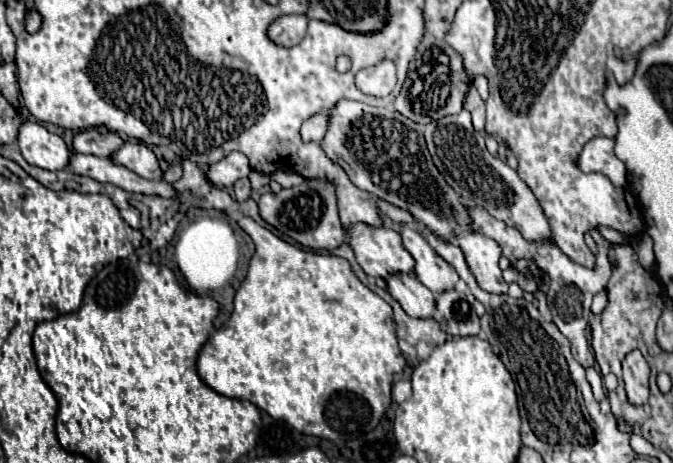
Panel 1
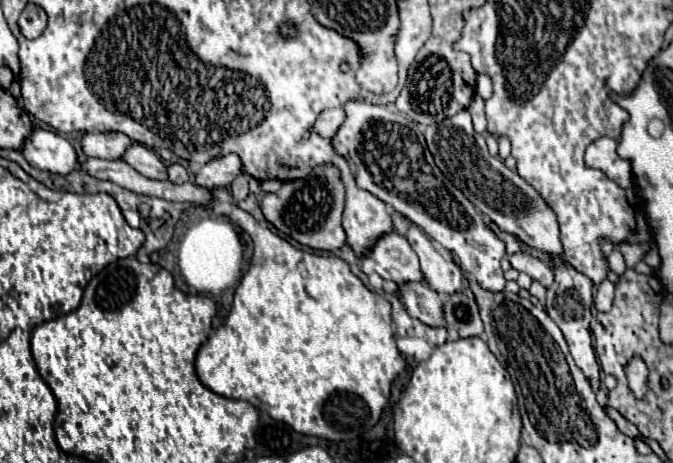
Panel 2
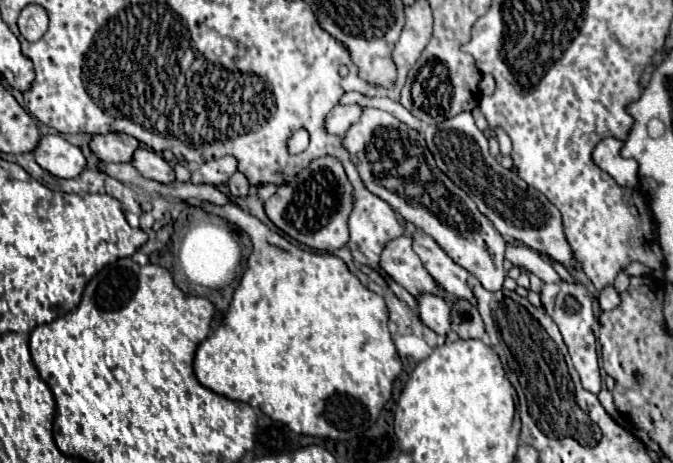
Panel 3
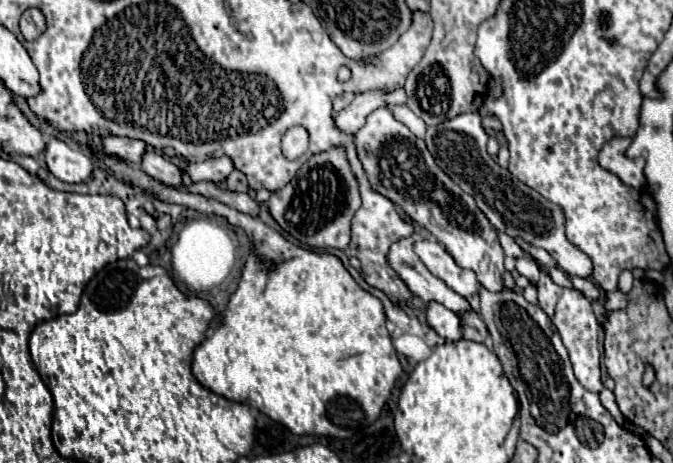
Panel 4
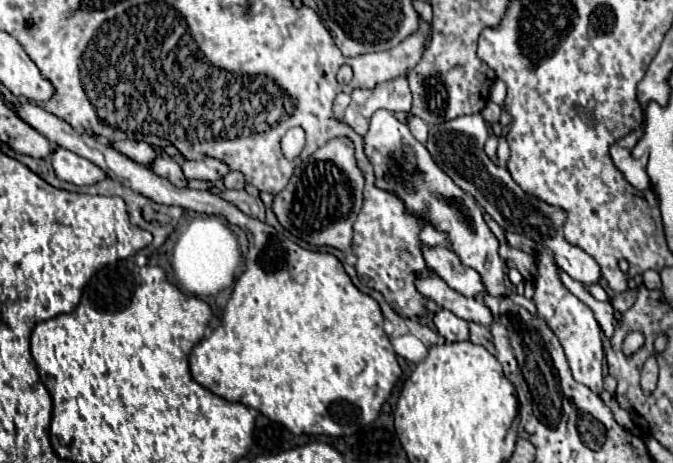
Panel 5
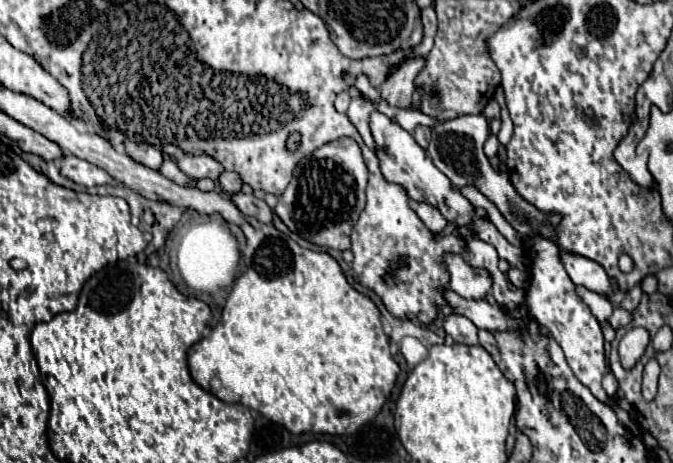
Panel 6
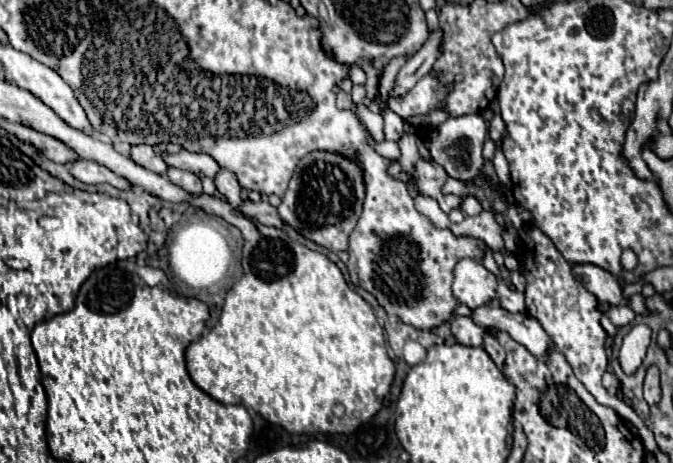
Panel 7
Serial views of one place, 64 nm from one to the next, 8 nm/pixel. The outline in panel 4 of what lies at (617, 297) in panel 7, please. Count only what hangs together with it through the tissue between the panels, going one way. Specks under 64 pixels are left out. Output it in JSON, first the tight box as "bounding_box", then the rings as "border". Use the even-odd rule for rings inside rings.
{"bounding_box":[426,114,592,278],"border":[[[460,114],[452,120],[446,120],[438,126],[430,126],[426,130],[426,146],[434,156],[436,164],[466,192],[474,194],[478,208],[484,216],[492,222],[492,226],[512,238],[522,238],[532,246],[544,248],[568,274],[586,278],[592,274],[590,258],[576,250],[566,240],[564,234],[564,214],[560,206],[546,200],[542,194],[514,178],[508,170],[500,168],[492,156],[486,152],[488,134],[482,128],[482,116],[474,114]]]}

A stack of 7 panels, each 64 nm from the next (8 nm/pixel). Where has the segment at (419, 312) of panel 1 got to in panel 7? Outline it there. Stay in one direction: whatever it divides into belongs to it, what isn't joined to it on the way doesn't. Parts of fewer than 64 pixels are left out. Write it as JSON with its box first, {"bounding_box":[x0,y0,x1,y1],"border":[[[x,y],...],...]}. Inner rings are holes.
{"bounding_box":[450,316,484,346],"border":[[[456,316],[450,322],[450,332],[454,334],[454,338],[464,344],[464,346],[482,346],[482,334],[484,330],[480,330],[480,326],[476,326],[470,318],[466,316]]]}

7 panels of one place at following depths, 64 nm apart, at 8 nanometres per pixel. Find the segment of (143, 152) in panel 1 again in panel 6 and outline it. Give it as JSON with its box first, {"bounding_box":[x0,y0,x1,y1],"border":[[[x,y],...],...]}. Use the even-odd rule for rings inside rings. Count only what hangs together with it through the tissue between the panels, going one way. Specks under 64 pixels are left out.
{"bounding_box":[158,156,194,186],"border":[[[164,156],[164,162],[162,162],[162,166],[160,166],[158,172],[160,172],[162,176],[166,176],[168,180],[180,184],[180,186],[194,186],[194,180],[188,178],[170,156]]]}

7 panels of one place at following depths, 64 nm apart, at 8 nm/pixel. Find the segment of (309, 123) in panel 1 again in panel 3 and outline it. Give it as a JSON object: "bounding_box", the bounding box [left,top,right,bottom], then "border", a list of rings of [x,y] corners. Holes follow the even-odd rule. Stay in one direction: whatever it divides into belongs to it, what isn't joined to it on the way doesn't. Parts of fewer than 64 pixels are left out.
{"bounding_box":[324,106,360,136],"border":[[[334,106],[324,122],[324,128],[328,134],[338,134],[342,136],[344,130],[348,130],[348,126],[352,122],[356,122],[356,118],[360,118],[360,106]]]}

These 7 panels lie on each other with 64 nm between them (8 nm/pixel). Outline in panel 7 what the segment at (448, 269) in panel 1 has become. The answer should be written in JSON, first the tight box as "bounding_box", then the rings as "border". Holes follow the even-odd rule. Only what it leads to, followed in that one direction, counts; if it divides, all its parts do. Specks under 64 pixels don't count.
{"bounding_box":[452,258,496,308],"border":[[[462,258],[454,266],[452,292],[468,308],[484,306],[484,302],[490,304],[490,300],[496,298],[496,276],[478,260]]]}

